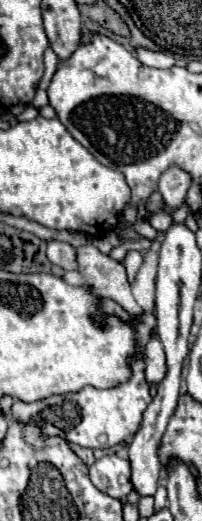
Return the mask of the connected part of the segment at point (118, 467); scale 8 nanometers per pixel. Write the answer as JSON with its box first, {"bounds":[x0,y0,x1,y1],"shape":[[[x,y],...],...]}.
{"bounds":[90,454,132,500],"shape":[[[106,454],[90,466],[90,480],[108,496],[124,500],[132,490],[132,466],[118,454]]]}

